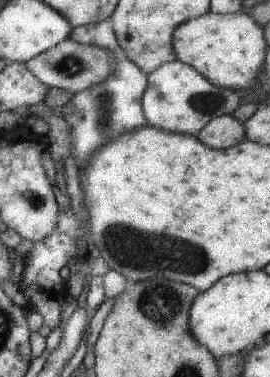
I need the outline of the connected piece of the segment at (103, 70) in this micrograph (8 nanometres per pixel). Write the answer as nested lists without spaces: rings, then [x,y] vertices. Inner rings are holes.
[[[66,38],[64,42],[52,46],[49,50],[40,52],[25,63],[28,71],[48,88],[58,88],[66,92],[77,93],[98,84],[112,72],[112,56],[108,50],[92,44],[78,44]]]

